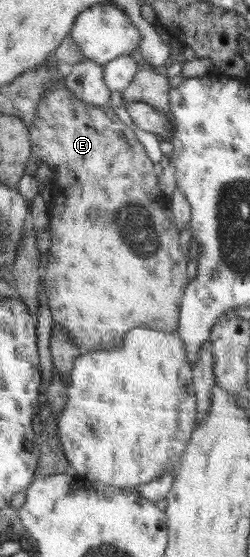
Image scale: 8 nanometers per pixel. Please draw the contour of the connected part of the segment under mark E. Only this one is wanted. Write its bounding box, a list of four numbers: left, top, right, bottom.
[31,78,191,351]

